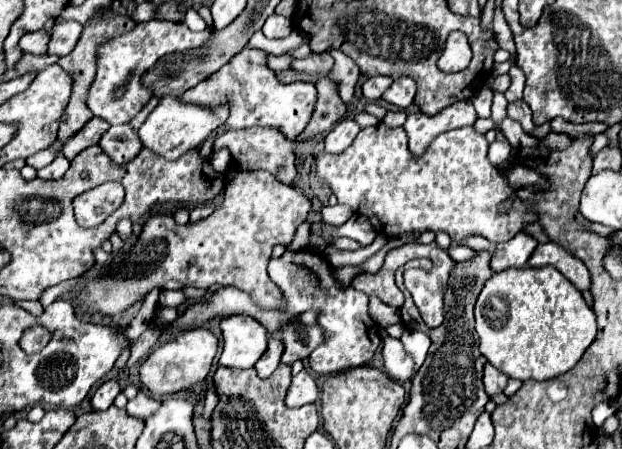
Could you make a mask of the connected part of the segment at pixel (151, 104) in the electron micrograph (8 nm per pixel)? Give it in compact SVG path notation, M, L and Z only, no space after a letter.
M152 97L152 101L148 101L148 103L142 107L142 111L132 119L132 127L134 127L134 129L140 129L140 125L146 121L146 117L148 117L148 115L150 115L150 111L158 105L158 101L160 101L158 97Z

